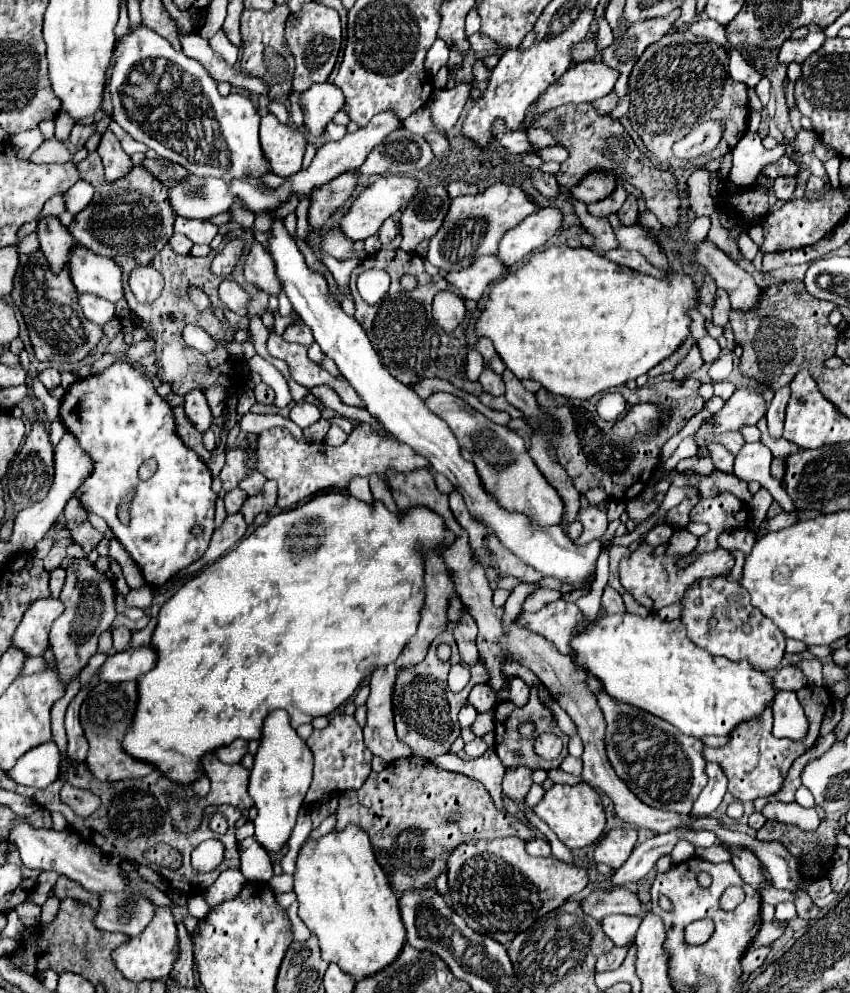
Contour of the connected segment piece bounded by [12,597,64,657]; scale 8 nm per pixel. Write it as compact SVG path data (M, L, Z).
M54 597L38 599L36 603L32 603L32 607L24 613L24 619L20 621L12 637L12 645L22 649L28 657L44 655L50 647L48 629L62 611L64 611L62 601Z

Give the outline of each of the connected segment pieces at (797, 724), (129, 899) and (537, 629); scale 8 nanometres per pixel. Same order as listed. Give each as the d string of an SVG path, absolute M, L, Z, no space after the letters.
M780 691L780 695L776 695L774 705L774 729L772 733L776 737L790 737L790 739L804 739L806 729L808 729L808 721L804 715L802 705L796 699L794 691Z
M104 893L102 905L94 919L98 929L122 931L126 935L140 935L154 915L154 905L130 893Z
M554 601L542 607L538 613L520 613L518 623L528 627L530 631L546 637L562 655L576 657L570 647L570 641L580 633L576 627L584 623L584 613L576 603Z

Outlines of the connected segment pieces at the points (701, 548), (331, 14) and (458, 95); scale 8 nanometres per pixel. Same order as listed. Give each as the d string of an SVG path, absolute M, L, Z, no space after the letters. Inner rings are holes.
M720 493L710 499L700 499L690 514L692 522L706 523L710 529L706 535L698 537L698 545L690 555L682 555L678 559L680 567L686 567L700 553L708 553L718 549L718 535L728 529L742 529L748 525L746 505L736 499L732 493Z
M316 1L304 3L298 13L292 13L286 23L286 41L288 47L296 59L296 71L294 71L294 91L306 91L312 83L324 83L328 75L334 69L340 45L342 45L342 29L340 29L340 17L334 9L324 7Z
M456 83L450 89L440 89L432 93L432 99L428 99L430 111L432 111L432 121L436 123L440 133L446 133L448 129L454 127L454 123L458 121L468 95L470 95L472 83Z

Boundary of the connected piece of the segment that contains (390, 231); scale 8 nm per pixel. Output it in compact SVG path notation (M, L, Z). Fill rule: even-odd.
M388 217L380 227L380 241L382 245L388 245L394 241L394 237L396 237L396 223L392 217Z

